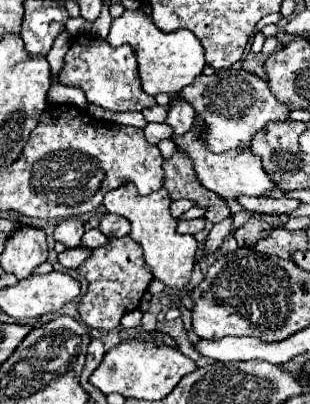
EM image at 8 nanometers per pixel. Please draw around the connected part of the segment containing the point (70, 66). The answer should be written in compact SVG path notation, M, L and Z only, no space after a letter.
M76 35L64 61L66 63L60 71L60 81L64 85L80 87L92 105L98 105L106 111L142 111L144 107L156 103L154 97L148 95L140 85L136 53L128 45L110 47L108 41L102 41L96 35Z

